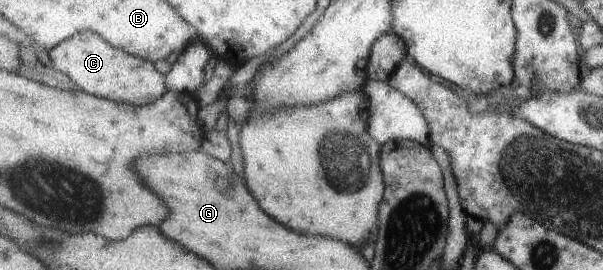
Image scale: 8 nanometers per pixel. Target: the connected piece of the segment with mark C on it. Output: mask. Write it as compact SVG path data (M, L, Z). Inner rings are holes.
M91 31L77 33L73 39L48 51L48 55L52 65L67 74L79 89L97 97L125 101L131 105L151 105L157 103L170 90L166 83L166 75L155 67L153 61L115 49L101 35Z

